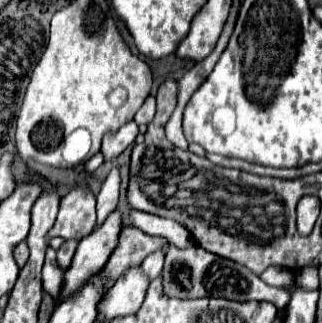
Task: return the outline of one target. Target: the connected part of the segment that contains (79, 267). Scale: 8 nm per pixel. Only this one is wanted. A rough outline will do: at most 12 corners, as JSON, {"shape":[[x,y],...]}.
{"shape":[[115,209],[79,241],[57,303],[107,263],[119,243]]}

